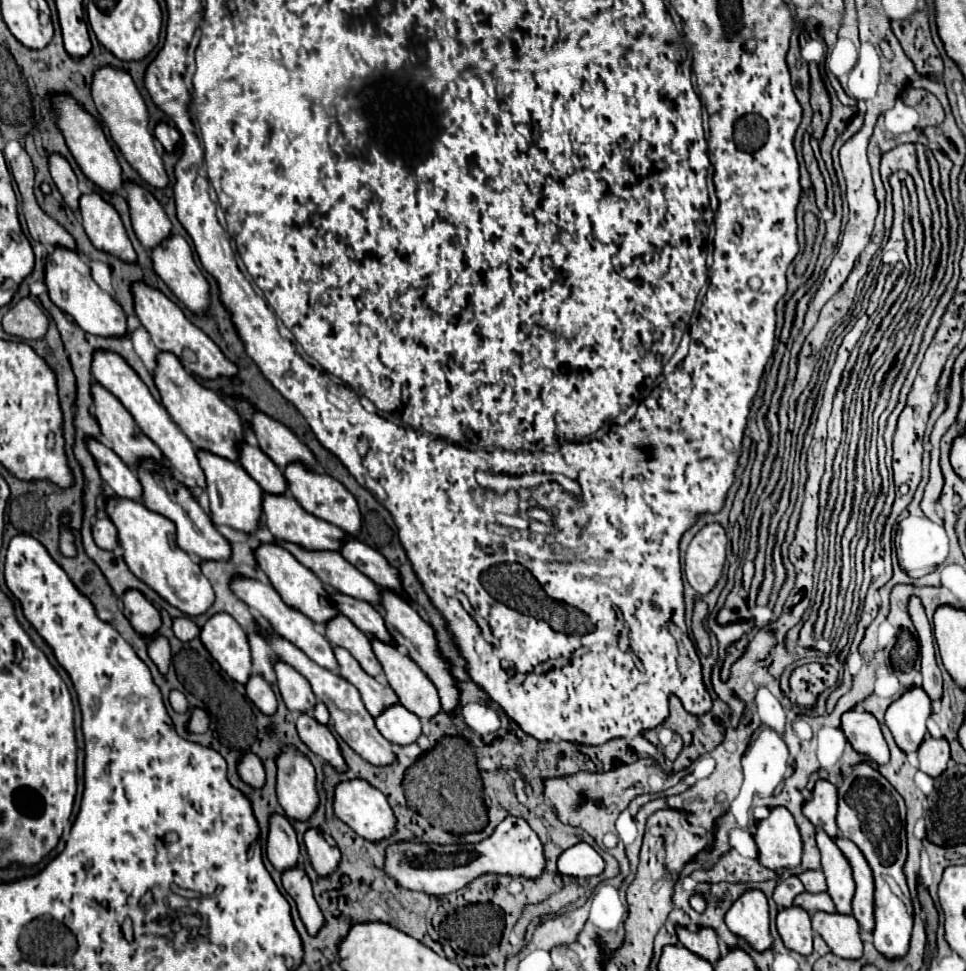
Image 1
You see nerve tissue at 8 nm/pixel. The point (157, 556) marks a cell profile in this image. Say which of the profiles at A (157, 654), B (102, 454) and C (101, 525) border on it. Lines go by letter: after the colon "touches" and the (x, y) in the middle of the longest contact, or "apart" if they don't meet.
A: apart
B: touches (128, 498)
C: touches (116, 529)

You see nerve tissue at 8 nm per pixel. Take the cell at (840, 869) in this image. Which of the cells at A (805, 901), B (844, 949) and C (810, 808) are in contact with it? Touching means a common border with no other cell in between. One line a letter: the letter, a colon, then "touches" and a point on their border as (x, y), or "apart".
A: touches (831, 899)
B: touches (842, 912)
C: touches (824, 832)

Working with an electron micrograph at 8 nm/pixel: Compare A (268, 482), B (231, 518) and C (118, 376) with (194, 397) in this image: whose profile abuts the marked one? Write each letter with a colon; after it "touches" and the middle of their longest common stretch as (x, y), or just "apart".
A: touches (239, 449)
B: touches (217, 454)
C: touches (177, 425)

